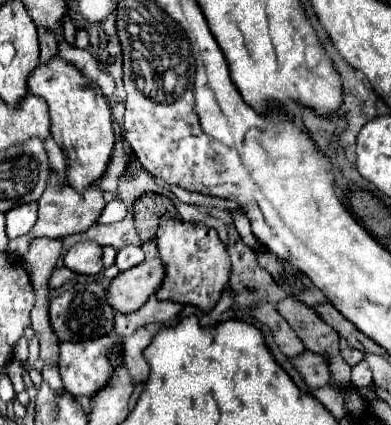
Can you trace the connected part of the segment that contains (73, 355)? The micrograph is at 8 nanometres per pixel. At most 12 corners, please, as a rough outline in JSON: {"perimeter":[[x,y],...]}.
{"perimeter":[[116,334],[60,344],[59,371],[74,398],[114,378]]}

